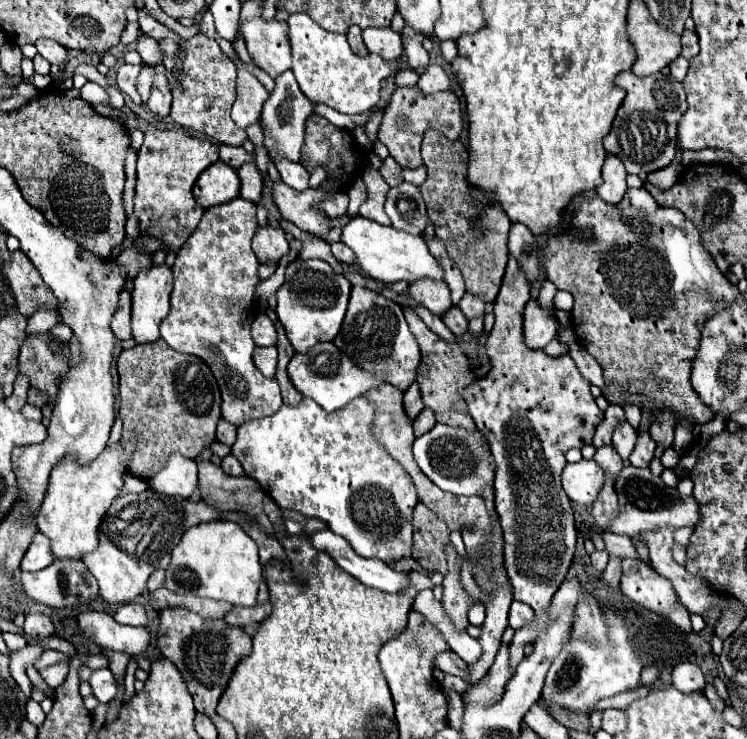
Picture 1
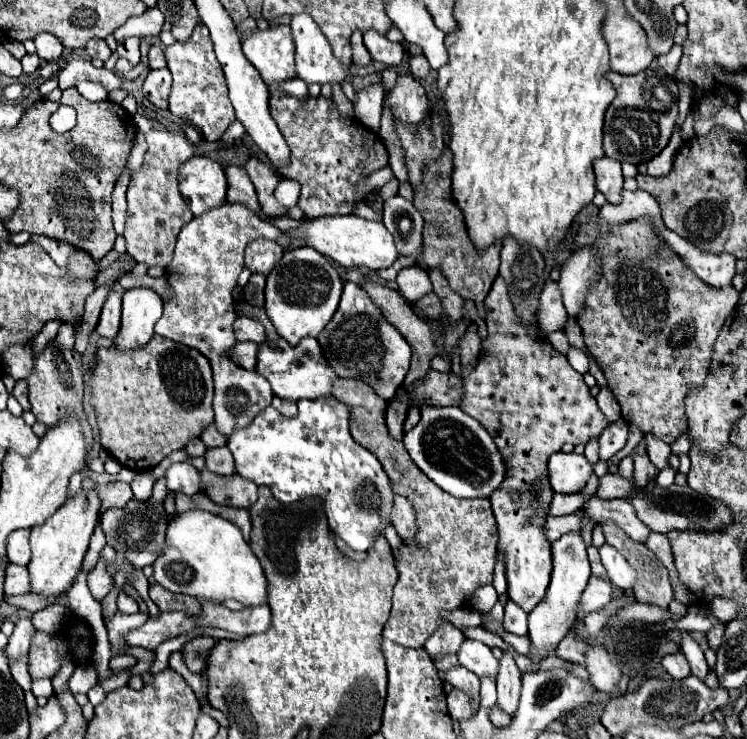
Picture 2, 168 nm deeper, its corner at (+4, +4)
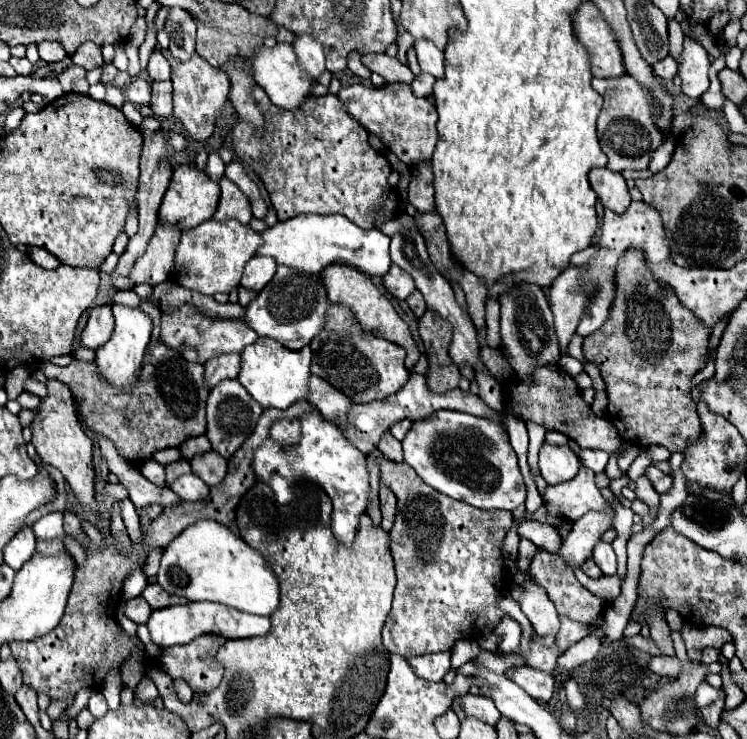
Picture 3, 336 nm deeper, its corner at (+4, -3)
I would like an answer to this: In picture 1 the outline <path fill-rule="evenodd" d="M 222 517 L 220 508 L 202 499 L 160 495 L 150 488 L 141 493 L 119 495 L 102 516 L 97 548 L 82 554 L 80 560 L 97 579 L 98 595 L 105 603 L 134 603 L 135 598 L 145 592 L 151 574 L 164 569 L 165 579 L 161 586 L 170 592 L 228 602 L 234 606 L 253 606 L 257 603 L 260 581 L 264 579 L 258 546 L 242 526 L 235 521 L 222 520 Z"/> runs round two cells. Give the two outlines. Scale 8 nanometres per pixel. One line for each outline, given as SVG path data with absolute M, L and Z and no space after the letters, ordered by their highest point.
M150 488L141 493L119 495L102 516L97 548L91 553L82 554L80 560L97 579L98 595L105 603L134 603L135 598L145 592L151 574L169 566L171 551L189 528L222 517L220 508L202 499L160 495Z
M222 519L189 528L171 551L171 561L165 570L161 586L170 592L228 602L234 606L255 605L260 581L264 579L264 567L255 540L237 522Z

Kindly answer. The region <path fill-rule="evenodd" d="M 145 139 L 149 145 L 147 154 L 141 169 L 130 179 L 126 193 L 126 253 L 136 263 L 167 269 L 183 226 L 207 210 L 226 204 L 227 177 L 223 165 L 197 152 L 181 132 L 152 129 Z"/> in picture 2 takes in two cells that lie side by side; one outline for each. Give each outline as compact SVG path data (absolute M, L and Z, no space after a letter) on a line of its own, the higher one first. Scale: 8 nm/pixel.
M152 129L145 135L147 144L147 154L143 160L141 169L130 179L126 200L128 203L128 218L124 231L126 242L126 253L128 257L134 258L136 263L145 264L147 267L156 267L167 269L174 256L174 248L177 237L185 224L194 218L191 209L185 203L178 189L177 173L181 164L186 160L192 159L196 152L194 144L189 142L188 138L182 133L174 133L167 129Z
M196 151L192 159L181 164L177 173L177 181L179 192L194 217L226 204L227 177L224 166L206 154Z

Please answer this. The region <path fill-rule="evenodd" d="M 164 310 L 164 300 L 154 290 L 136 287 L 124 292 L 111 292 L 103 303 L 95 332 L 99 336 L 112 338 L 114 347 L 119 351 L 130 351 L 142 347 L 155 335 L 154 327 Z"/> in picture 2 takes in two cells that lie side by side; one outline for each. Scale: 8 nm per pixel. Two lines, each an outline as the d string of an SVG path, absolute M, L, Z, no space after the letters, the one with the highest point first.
M136 287L122 292L122 315L119 332L112 338L119 351L130 351L142 347L155 335L154 327L164 310L164 300L154 290Z
M111 289L107 300L103 303L95 332L105 338L115 338L121 325L121 315L122 293Z

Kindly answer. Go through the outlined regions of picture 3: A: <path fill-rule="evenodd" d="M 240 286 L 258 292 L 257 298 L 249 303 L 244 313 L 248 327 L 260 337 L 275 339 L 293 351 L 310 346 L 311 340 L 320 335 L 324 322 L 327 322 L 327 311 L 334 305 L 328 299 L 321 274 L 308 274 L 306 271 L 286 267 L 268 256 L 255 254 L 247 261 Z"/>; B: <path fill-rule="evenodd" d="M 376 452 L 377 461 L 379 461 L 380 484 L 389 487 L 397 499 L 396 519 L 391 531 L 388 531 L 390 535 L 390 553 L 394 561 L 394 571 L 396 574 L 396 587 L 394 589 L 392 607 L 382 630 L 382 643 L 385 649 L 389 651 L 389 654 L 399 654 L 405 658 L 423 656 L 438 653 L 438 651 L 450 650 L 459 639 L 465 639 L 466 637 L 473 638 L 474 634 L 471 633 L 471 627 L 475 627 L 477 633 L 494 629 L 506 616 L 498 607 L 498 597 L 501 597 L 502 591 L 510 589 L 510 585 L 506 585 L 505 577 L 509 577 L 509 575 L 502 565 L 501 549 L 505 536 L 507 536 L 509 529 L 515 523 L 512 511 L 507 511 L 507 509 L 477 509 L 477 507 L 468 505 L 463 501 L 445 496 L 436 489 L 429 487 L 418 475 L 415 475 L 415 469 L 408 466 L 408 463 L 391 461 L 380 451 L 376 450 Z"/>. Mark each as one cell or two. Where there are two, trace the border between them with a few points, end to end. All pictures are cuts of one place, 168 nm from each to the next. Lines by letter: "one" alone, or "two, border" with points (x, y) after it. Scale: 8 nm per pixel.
A: two, border (277, 263), (273, 276), (263, 288), (257, 291)
B: one

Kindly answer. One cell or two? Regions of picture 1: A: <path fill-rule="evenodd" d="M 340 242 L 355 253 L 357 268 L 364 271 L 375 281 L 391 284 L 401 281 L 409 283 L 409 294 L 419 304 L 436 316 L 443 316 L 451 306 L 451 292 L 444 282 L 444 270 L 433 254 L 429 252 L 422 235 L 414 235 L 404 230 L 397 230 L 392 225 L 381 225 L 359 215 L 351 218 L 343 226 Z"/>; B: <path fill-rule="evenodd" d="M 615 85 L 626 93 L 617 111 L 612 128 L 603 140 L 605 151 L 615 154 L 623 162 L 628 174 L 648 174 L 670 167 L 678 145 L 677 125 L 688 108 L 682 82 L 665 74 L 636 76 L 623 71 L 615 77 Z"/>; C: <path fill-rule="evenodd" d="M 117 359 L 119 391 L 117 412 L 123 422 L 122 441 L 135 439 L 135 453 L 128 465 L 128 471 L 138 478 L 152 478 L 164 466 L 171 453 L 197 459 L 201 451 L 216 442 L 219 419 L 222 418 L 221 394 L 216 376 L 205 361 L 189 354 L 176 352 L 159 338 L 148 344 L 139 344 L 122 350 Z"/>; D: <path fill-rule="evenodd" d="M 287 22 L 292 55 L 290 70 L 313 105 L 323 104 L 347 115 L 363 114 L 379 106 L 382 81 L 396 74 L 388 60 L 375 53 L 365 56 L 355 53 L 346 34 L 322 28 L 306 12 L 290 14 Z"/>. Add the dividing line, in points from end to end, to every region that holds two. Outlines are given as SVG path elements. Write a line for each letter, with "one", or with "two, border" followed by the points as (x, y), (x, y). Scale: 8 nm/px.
A: two, border (443, 281), (421, 278), (409, 284)
B: one
C: one
D: one

